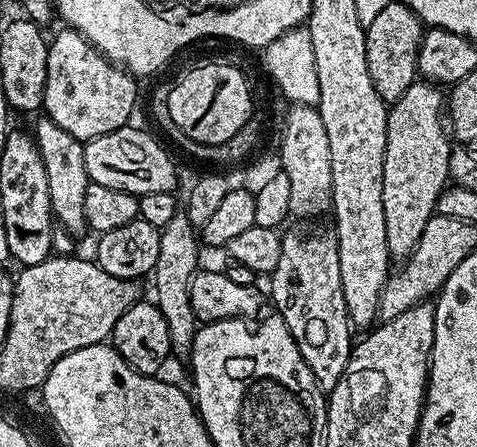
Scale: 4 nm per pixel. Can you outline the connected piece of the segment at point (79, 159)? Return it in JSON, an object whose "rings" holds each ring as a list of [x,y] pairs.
{"rings":[[[41,117],[41,120],[31,127],[31,134],[37,143],[39,155],[43,157],[43,167],[47,169],[47,191],[51,193],[53,218],[74,237],[81,237],[81,234],[89,231],[86,194],[90,182],[85,160],[85,143],[71,137],[67,129],[55,125],[55,121],[51,121],[48,117]]]}

